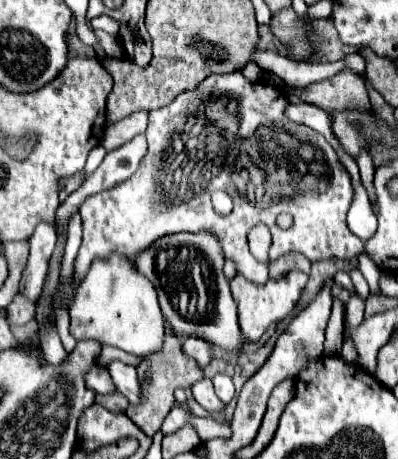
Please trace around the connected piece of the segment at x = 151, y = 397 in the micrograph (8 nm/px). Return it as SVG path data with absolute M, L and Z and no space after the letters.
M165 322L167 328L167 336L165 336L165 344L157 354L145 356L139 366L137 366L137 376L139 376L139 384L143 388L143 402L137 406L129 406L127 408L127 416L149 436L153 438L153 434L161 428L165 416L169 414L169 410L175 404L173 392L179 386L189 388L191 384L195 384L197 380L203 378L203 370L195 364L195 360L187 358L187 354L181 350L181 338L173 332L173 328L169 326L169 322Z

